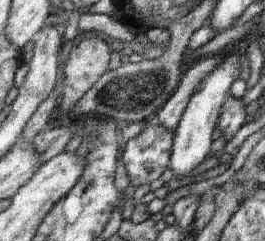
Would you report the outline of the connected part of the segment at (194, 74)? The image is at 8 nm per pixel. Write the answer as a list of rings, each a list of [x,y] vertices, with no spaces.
[[[216,54],[212,58],[206,58],[206,60],[200,60],[196,62],[192,68],[186,70],[186,74],[180,78],[180,84],[176,86],[176,92],[168,98],[168,102],[150,118],[150,122],[154,126],[164,126],[166,132],[174,134],[176,128],[178,128],[178,122],[182,118],[182,112],[186,110],[186,104],[190,100],[190,94],[194,92],[194,88],[200,84],[200,80],[214,70],[214,66],[222,60],[224,56]]]

